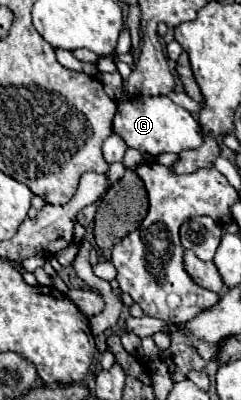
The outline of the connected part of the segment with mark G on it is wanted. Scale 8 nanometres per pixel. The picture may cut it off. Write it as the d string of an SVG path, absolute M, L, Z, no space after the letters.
M146 96L146 98L132 98L132 100L118 100L118 112L112 122L112 130L124 140L128 148L136 148L140 152L158 156L164 152L182 152L188 148L198 148L202 144L202 136L198 132L196 118L176 106L168 96Z

